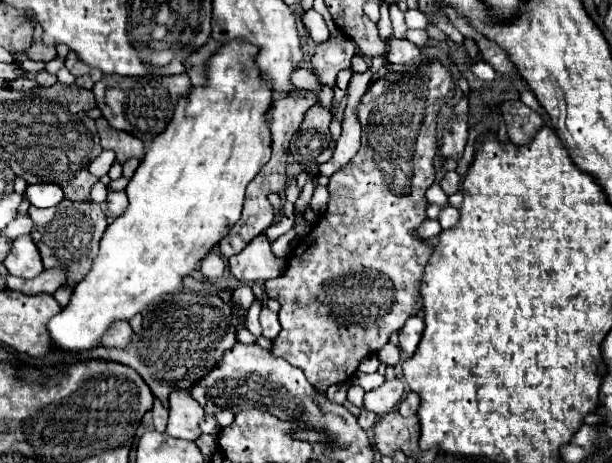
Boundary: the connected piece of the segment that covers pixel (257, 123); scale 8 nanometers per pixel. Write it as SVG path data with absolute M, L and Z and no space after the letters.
M231 40L231 42L225 42L205 64L207 72L205 72L205 78L207 78L207 86L193 86L189 90L189 94L185 98L179 98L177 102L177 108L175 108L175 114L173 114L173 120L171 124L167 124L167 130L163 130L155 142L151 142L149 150L145 152L145 158L141 160L139 168L135 170L129 186L127 186L127 196L129 196L129 206L125 210L123 216L115 218L103 238L101 238L101 248L99 248L99 254L93 262L93 268L91 272L87 274L87 278L83 278L83 282L77 284L69 304L57 314L51 318L49 322L49 332L51 332L51 338L55 342L55 346L63 348L63 350L87 350L87 348L93 348L93 346L99 346L101 344L101 336L107 332L107 328L117 322L117 320L131 320L137 312L141 314L147 314L149 310L153 310L157 304L161 304L167 296L171 294L177 294L183 290L183 276L187 274L193 274L195 268L201 264L201 260L211 252L211 248L227 236L227 232L233 228L233 224L239 220L241 216L241 206L243 206L243 198L245 198L245 188L247 184L259 174L259 170L269 162L271 158L271 132L269 132L269 120L267 120L267 114L271 112L271 104L273 104L273 90L271 86L263 80L263 74L259 72L257 64L255 64L255 56L257 56L259 48L245 42L245 40Z

